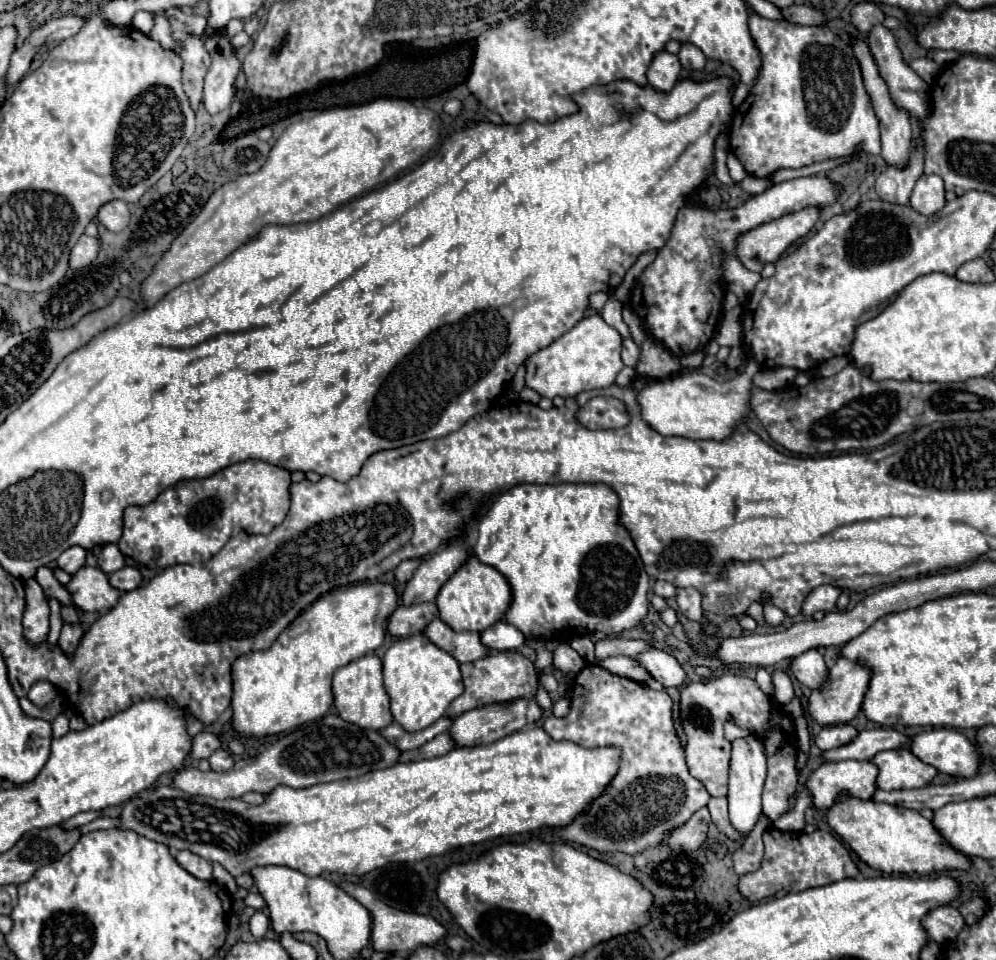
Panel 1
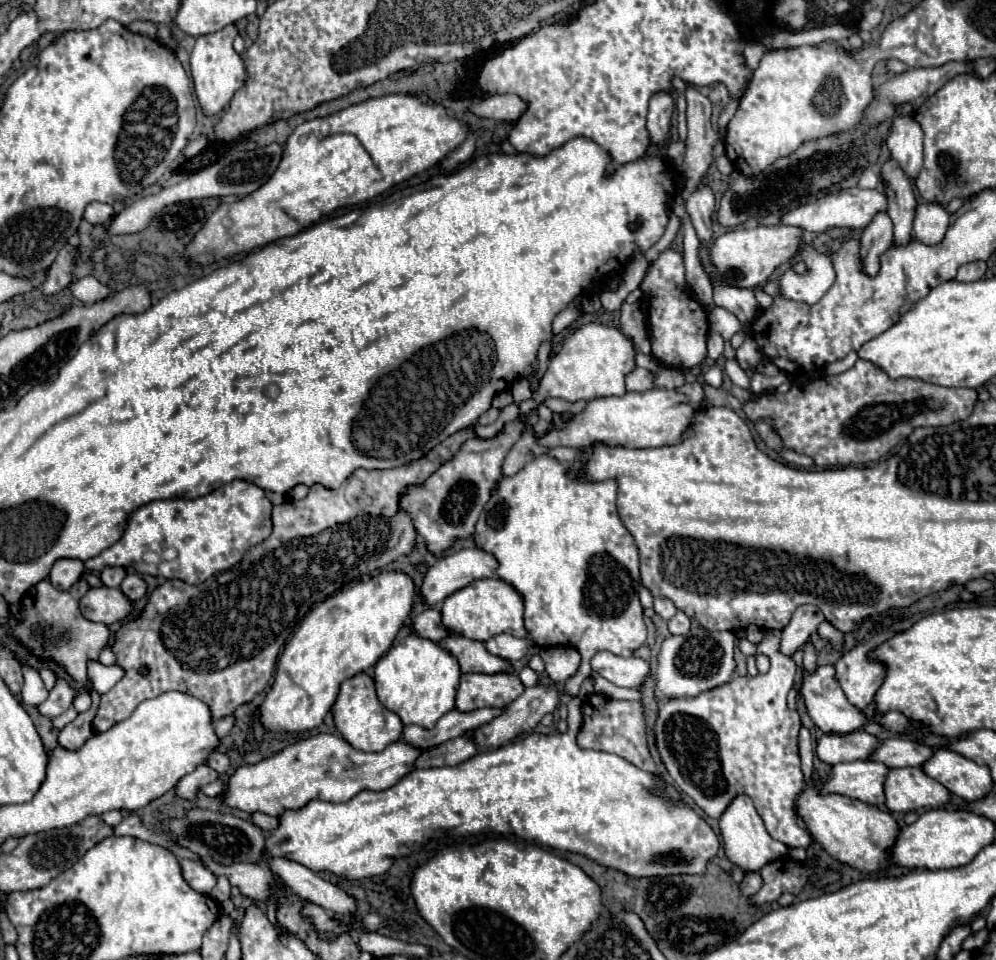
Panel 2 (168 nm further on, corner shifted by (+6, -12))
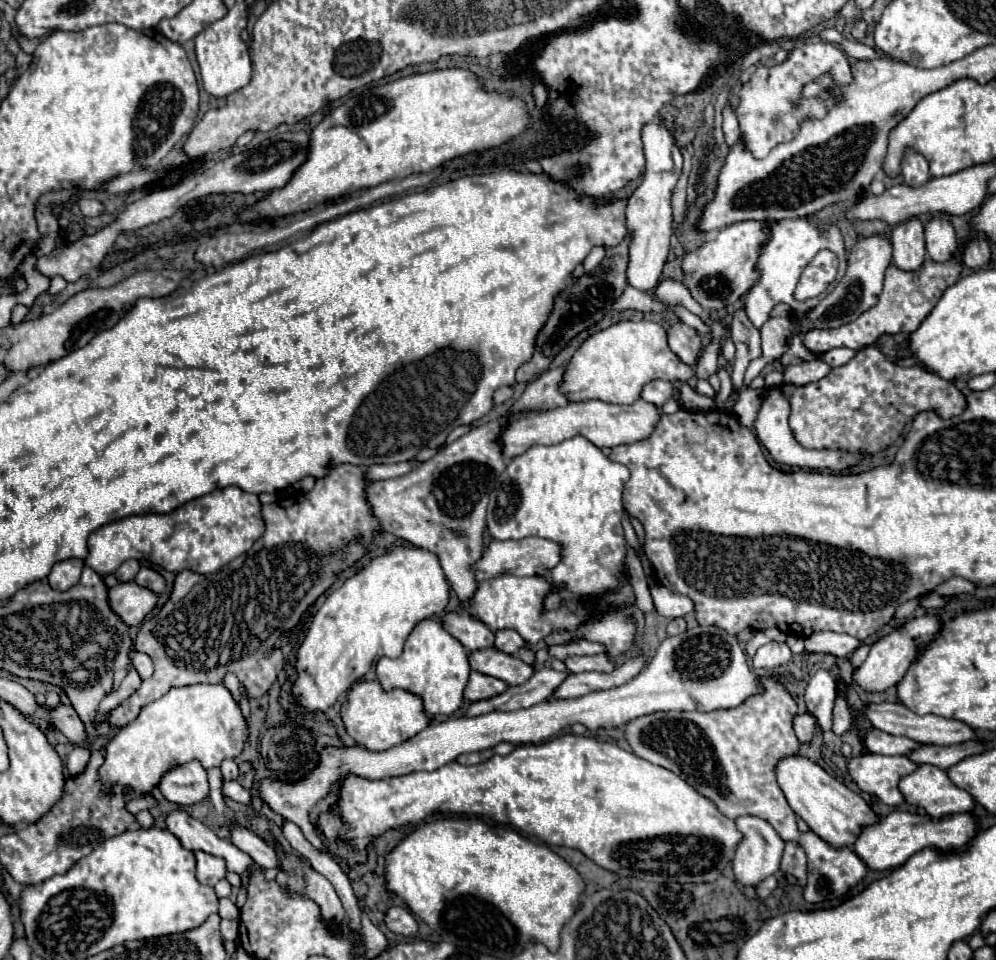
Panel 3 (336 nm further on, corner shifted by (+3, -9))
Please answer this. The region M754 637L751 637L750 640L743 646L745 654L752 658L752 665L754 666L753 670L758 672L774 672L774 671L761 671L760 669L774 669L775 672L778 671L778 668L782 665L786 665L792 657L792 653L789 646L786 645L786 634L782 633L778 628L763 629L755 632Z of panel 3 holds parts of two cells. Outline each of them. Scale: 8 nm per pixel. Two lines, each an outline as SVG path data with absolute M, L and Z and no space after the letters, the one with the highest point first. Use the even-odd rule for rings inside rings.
M778 628L763 629L755 632L754 637L743 646L745 654L751 658L756 654L761 645L766 645L771 642L786 642L786 634L782 633Z
M771 642L761 645L752 657L753 670L758 672L774 672L760 670L774 669L776 672L780 666L786 665L793 655L786 644L785 642Z

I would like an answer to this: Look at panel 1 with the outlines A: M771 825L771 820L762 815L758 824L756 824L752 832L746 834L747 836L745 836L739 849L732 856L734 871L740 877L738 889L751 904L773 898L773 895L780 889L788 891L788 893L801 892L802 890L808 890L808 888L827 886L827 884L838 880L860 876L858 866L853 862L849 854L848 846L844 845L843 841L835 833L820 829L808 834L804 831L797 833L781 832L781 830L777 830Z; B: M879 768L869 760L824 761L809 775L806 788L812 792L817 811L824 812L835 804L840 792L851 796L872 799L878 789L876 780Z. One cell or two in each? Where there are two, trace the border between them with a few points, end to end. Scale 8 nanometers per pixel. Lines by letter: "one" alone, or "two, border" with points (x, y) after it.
A: two, border (770, 825), (761, 834), (763, 857), (760, 865), (755, 871), (745, 873), (740, 877)
B: one

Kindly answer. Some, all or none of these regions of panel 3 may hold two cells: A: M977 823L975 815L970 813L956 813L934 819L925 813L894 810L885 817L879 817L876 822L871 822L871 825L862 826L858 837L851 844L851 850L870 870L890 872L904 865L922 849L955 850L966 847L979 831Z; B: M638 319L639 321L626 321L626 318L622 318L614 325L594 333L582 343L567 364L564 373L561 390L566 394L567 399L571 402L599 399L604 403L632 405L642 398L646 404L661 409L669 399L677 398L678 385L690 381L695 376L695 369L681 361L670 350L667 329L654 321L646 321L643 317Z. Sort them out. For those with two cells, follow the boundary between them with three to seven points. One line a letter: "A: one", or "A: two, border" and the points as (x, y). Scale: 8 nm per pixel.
A: one
B: two, border (677, 385), (668, 380), (650, 380), (641, 389), (641, 397)

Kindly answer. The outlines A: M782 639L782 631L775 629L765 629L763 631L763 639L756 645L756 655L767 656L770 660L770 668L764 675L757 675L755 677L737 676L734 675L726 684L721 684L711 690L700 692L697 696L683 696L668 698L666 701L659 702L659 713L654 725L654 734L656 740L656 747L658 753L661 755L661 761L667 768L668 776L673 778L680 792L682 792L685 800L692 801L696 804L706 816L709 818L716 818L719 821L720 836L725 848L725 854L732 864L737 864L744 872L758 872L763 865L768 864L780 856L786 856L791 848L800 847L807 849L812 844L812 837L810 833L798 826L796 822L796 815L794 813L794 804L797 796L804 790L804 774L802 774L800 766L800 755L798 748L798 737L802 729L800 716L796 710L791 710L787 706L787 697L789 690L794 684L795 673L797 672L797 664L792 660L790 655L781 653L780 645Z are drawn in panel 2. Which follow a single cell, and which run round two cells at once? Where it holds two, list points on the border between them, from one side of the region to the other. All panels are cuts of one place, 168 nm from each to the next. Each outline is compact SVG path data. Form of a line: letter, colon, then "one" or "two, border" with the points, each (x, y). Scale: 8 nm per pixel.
A: two, border (718, 818), (728, 802), (737, 793), (746, 793), (752, 801), (766, 831), (790, 848)

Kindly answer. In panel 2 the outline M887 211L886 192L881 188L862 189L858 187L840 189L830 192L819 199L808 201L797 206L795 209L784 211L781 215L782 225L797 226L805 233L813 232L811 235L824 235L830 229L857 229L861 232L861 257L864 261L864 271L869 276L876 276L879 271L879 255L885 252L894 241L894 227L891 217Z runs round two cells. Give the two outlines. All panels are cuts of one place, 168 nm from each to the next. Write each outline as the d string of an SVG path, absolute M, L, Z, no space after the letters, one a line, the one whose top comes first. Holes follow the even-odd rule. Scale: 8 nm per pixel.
M858 187L840 189L830 192L819 199L808 201L797 206L795 209L784 211L781 215L782 225L797 226L805 233L813 232L811 235L824 235L830 229L865 229L871 223L876 212L887 211L886 192L881 188L862 189Z
M876 212L875 217L865 229L859 233L861 240L861 257L864 261L864 271L869 276L876 276L879 271L879 255L885 252L894 241L894 227L888 212Z

